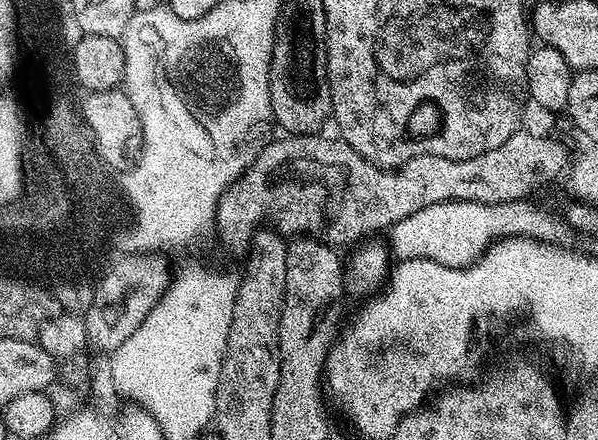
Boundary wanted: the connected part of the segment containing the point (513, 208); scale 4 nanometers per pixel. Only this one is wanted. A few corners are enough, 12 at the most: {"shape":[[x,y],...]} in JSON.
{"shape":[[533,202],[429,204],[389,231],[396,259],[472,266],[502,238],[576,245]]}

